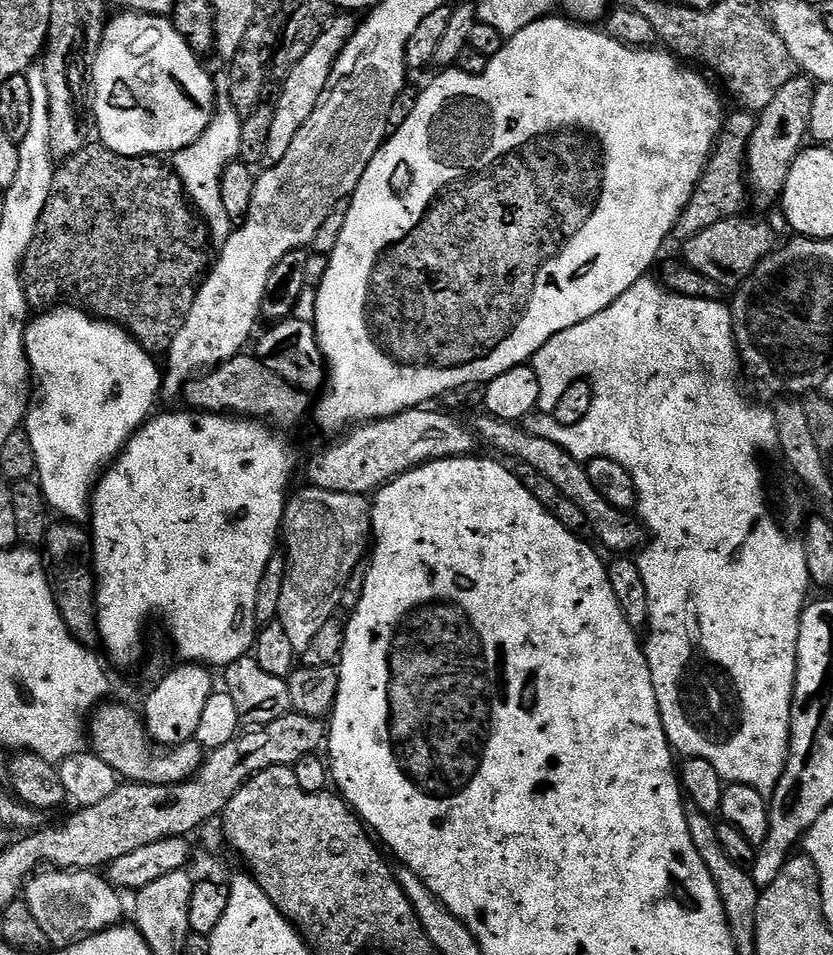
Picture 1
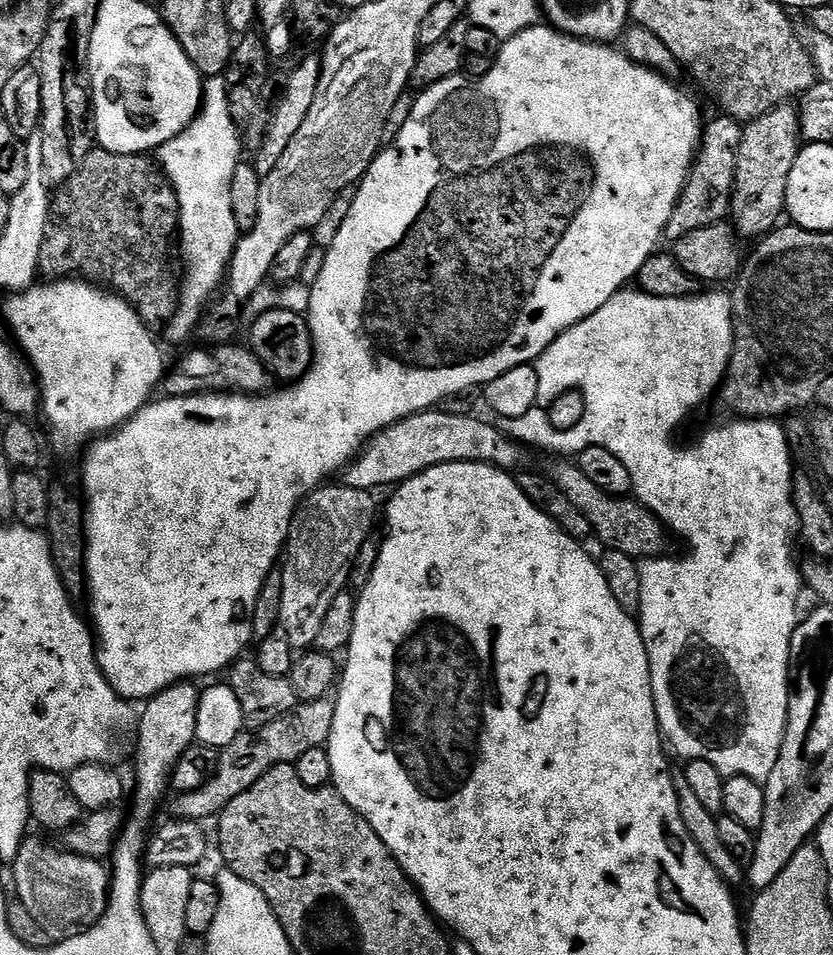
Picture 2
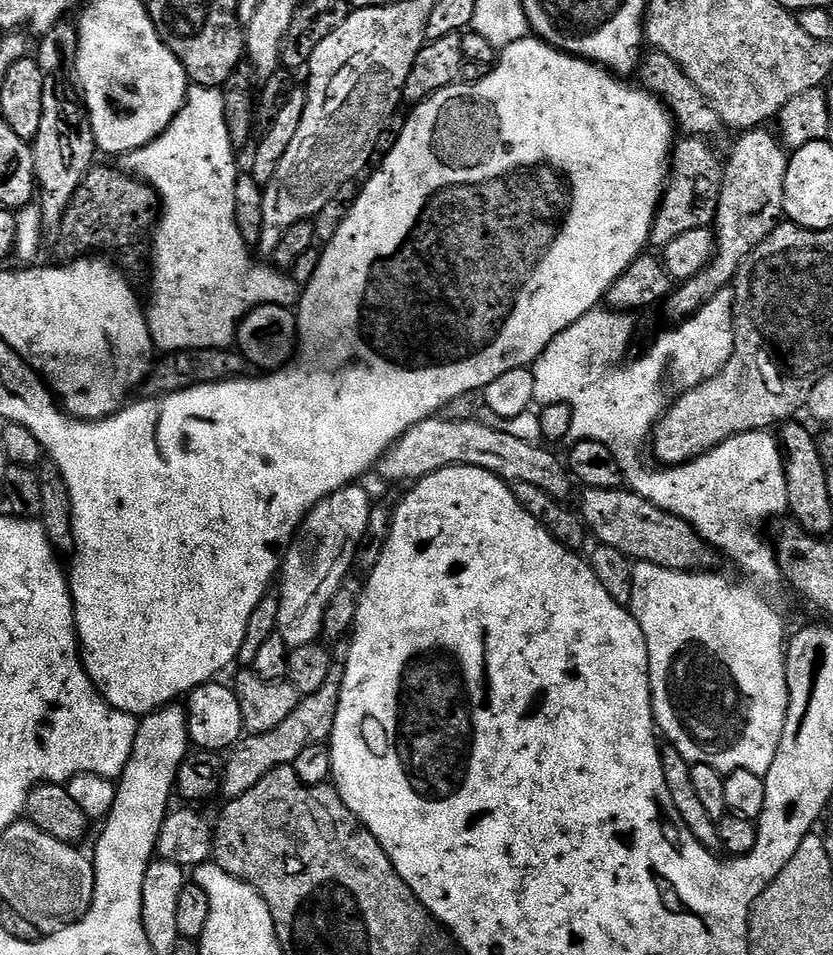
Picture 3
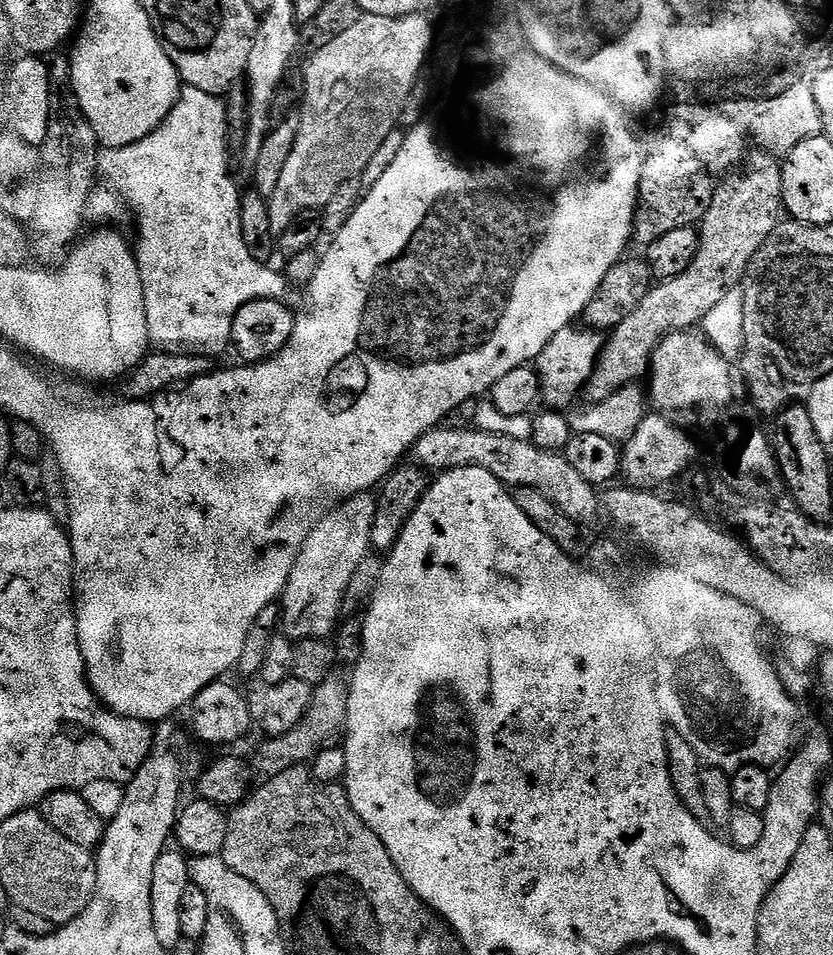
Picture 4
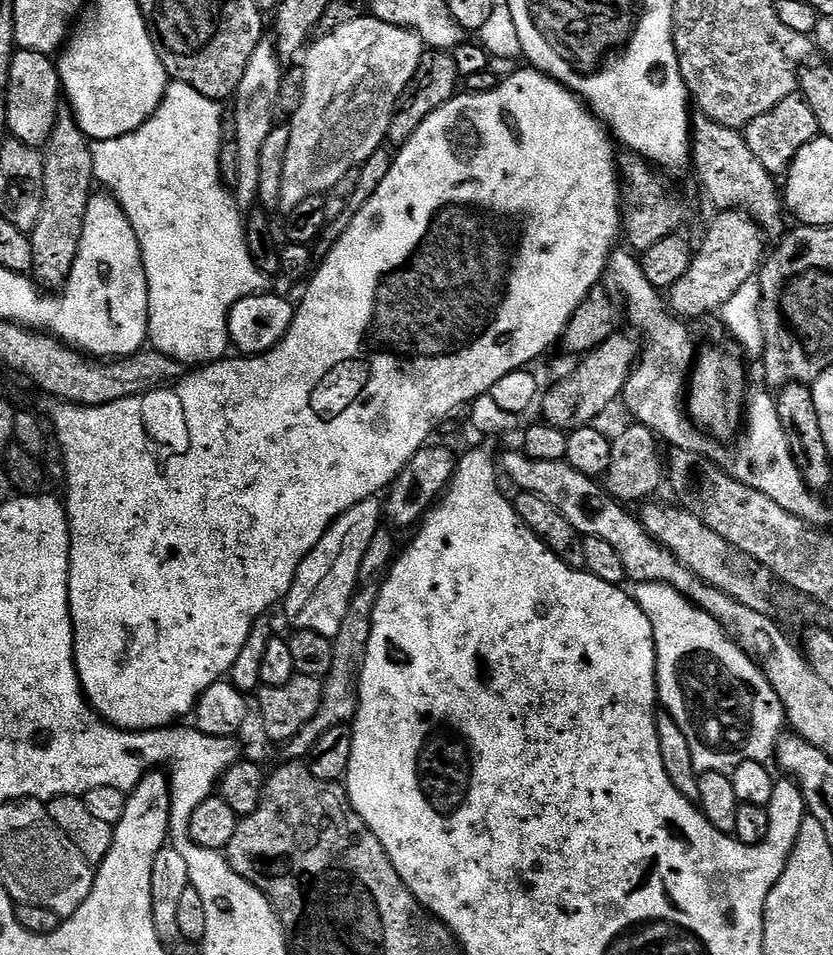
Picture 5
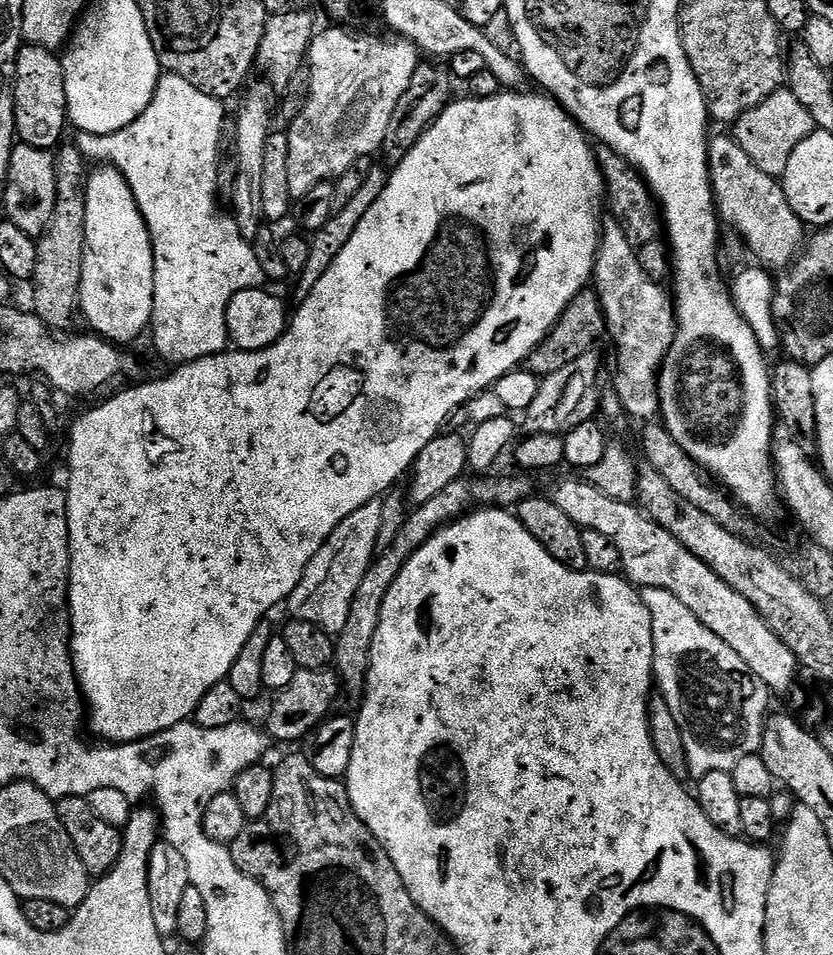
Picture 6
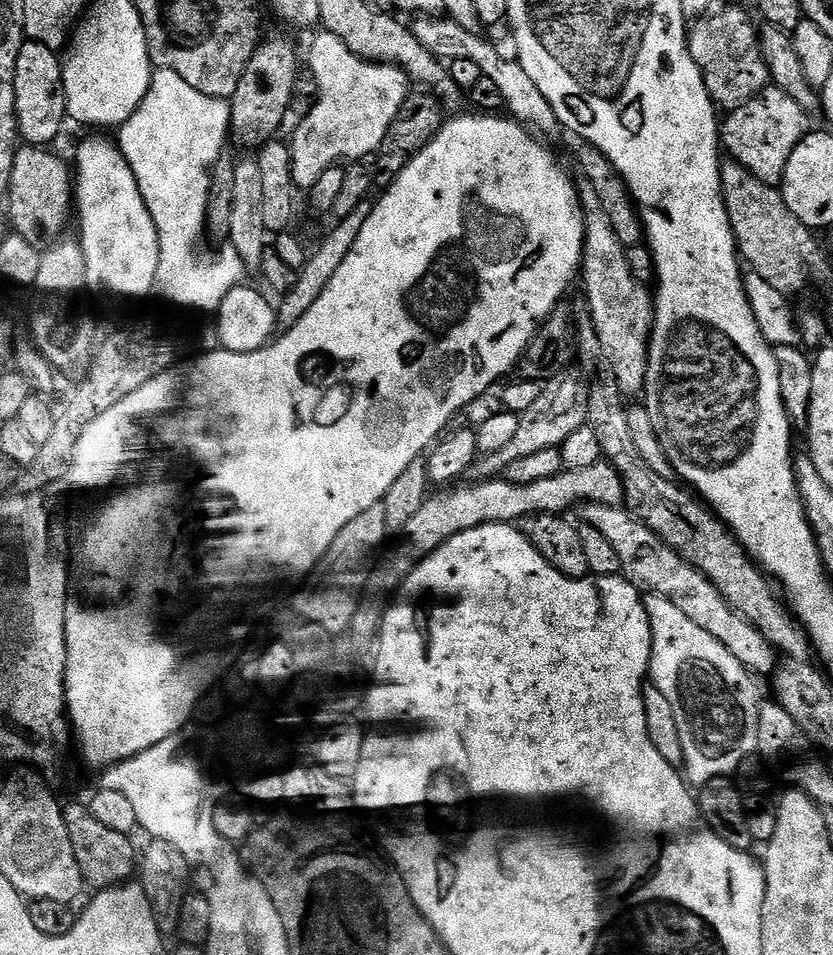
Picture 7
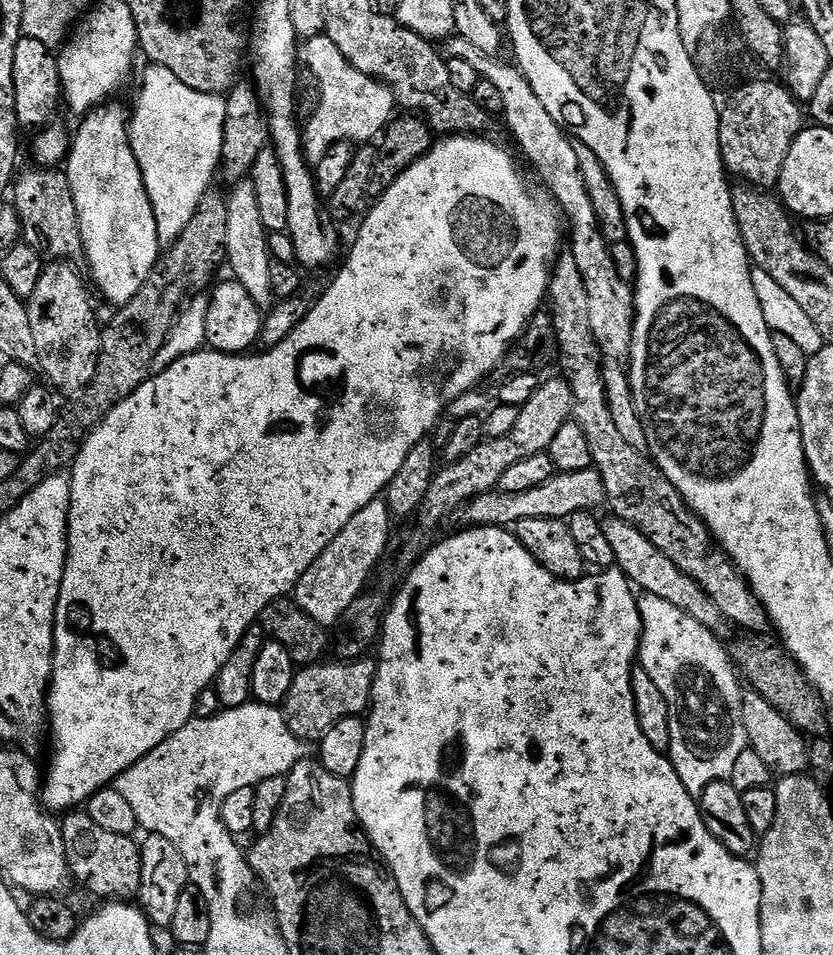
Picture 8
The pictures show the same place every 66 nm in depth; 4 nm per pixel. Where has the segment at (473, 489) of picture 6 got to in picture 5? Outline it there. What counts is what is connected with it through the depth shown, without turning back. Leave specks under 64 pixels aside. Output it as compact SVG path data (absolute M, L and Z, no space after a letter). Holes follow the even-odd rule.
M372 586L361 587L352 596L350 610L346 610L346 619L342 622L338 634L331 637L332 649L334 650L334 662L327 676L323 677L324 697L318 706L318 714L294 734L283 745L284 752L289 761L300 762L311 753L312 748L326 734L326 730L334 730L334 726L342 726L355 720L356 707L360 704L360 671L366 658L366 650L370 642L370 630L374 618L374 606L376 605L377 589Z

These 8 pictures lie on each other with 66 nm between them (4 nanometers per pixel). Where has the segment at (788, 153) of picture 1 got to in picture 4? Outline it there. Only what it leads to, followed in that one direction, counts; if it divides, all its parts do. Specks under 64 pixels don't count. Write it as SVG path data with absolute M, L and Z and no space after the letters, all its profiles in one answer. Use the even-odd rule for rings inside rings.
M756 150L753 156L751 153L743 170L716 184L710 210L706 210L698 225L700 242L694 262L678 278L662 280L651 287L637 309L607 337L586 385L586 396L591 403L600 404L618 390L635 385L639 376L647 377L652 355L666 336L703 325L706 314L730 290L743 285L754 254L762 250L766 238L781 223L783 198L781 161L763 150Z

